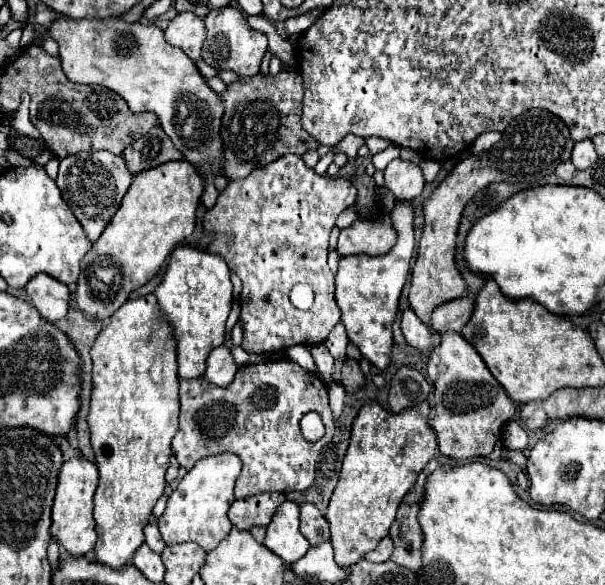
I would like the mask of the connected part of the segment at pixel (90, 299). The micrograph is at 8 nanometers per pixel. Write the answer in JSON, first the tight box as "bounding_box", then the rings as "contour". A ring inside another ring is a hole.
{"bounding_box":[75,161,203,319],"contour":[[[169,161],[159,169],[147,169],[135,175],[121,207],[105,227],[103,235],[93,243],[89,253],[81,261],[81,275],[77,281],[75,299],[83,313],[95,319],[111,317],[131,295],[131,291],[143,287],[163,267],[171,249],[187,239],[195,229],[195,211],[203,193],[203,181],[197,169],[189,161]],[[99,261],[111,261],[121,269],[121,287],[115,295],[93,295],[93,279],[89,277],[89,265]]]}

